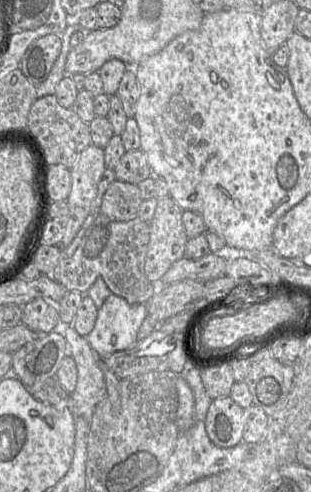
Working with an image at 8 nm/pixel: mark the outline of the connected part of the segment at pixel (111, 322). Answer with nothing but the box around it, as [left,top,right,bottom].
[86,293,146,357]

